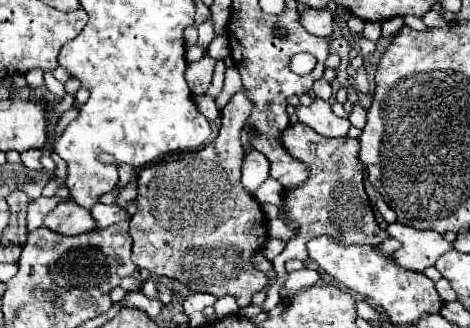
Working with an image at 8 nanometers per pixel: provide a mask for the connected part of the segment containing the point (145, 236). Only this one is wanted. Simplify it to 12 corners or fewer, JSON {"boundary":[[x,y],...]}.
{"boundary":[[237,91],[201,151],[139,171],[133,263],[241,309],[269,279]]}

